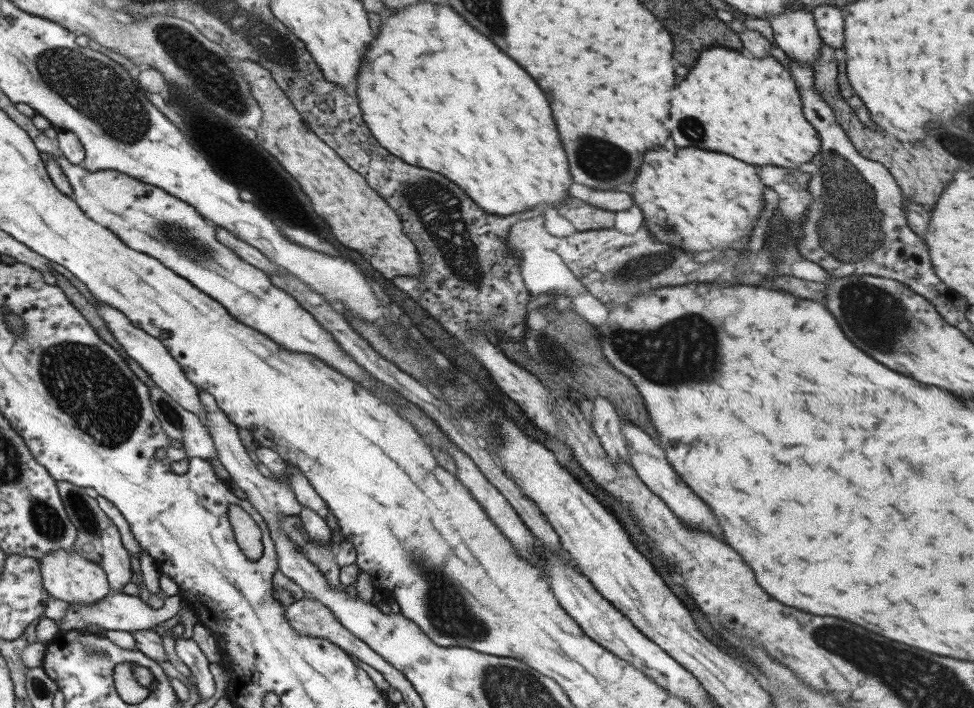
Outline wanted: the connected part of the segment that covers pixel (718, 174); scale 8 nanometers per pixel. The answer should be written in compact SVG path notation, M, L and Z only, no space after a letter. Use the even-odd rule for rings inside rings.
M655 148L643 154L641 168L627 192L643 212L645 222L649 222L647 230L657 242L679 248L683 254L701 254L713 248L725 250L731 242L739 240L739 236L749 234L763 208L763 188L765 184L755 174L755 166L743 160L701 148L675 148L673 152L667 148Z

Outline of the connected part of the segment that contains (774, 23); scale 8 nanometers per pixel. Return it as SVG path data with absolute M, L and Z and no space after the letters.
M797 6L763 20L769 22L775 38L773 42L785 52L787 58L809 64L813 68L813 62L819 58L821 38L811 10Z

